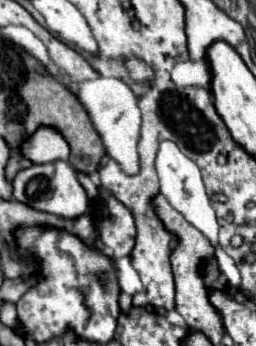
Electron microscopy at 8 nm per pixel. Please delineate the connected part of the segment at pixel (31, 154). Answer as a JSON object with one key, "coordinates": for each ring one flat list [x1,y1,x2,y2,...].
{"coordinates":[[40,127,28,143,24,143,24,157,32,163,50,163,50,161,68,161,68,143,56,135,56,131,48,131,48,127]]}

